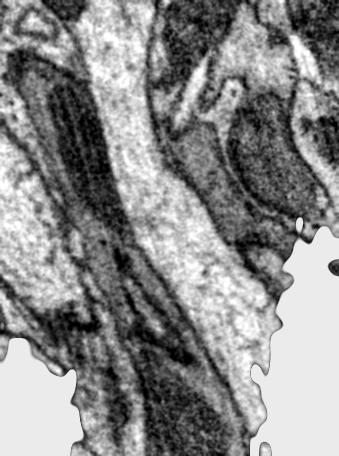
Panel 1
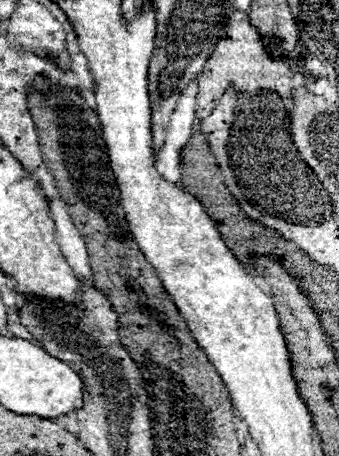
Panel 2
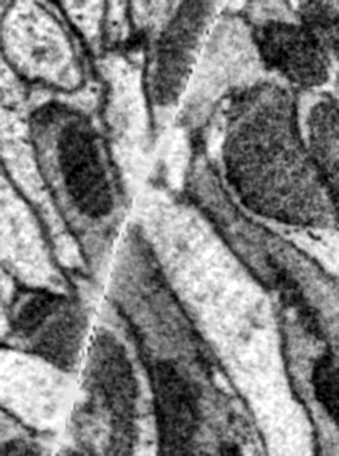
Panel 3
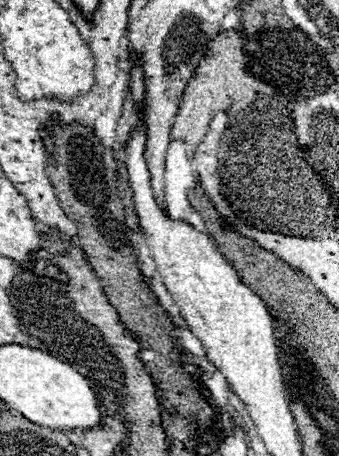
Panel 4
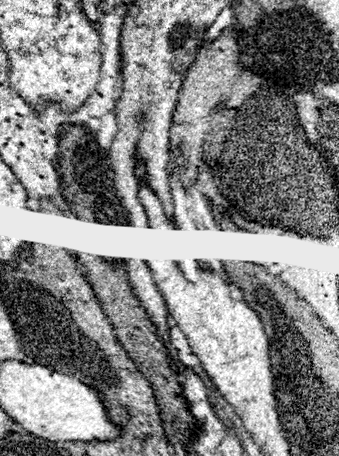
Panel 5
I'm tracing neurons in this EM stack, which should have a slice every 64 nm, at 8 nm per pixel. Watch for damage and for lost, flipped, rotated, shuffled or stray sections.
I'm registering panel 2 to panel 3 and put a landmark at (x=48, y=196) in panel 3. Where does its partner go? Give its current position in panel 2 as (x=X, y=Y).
(x=50, y=189)

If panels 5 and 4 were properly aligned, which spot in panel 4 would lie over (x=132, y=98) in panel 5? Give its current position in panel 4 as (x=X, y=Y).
(x=131, y=105)

